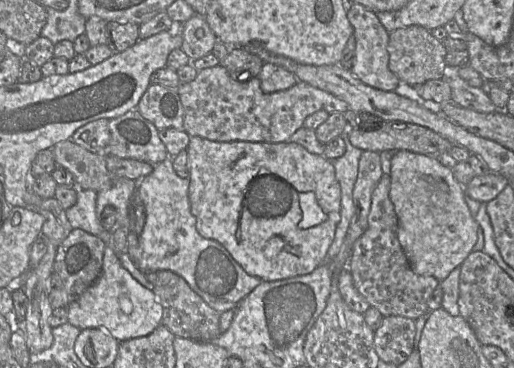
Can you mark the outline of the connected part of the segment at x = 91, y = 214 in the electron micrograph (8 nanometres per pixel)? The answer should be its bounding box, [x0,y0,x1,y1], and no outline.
[65,189,102,236]

